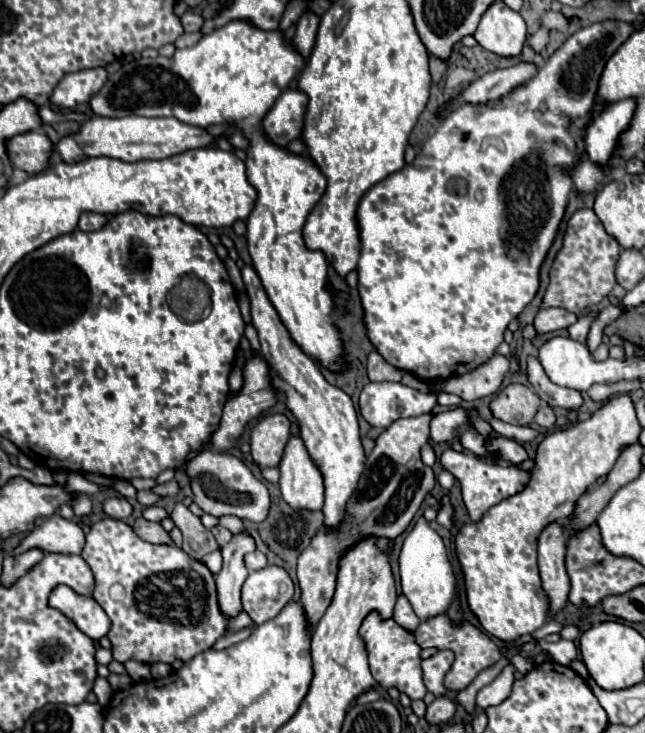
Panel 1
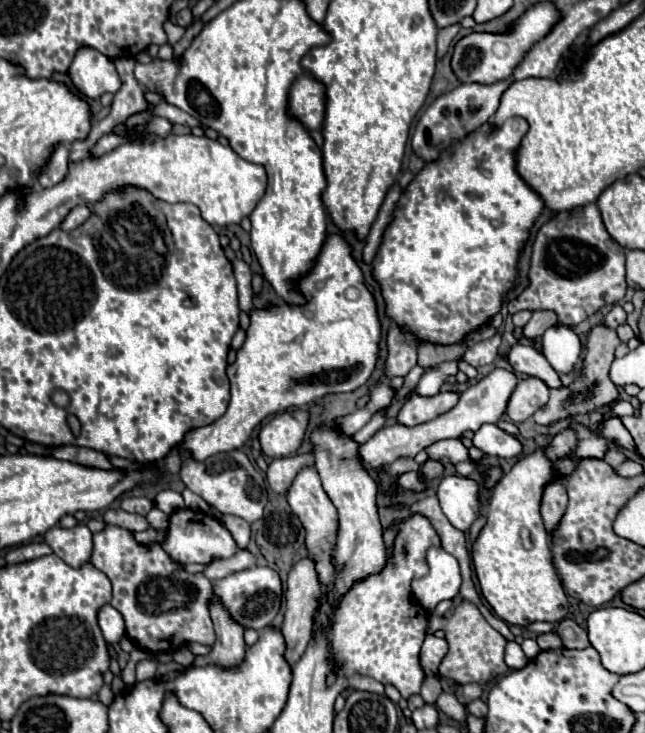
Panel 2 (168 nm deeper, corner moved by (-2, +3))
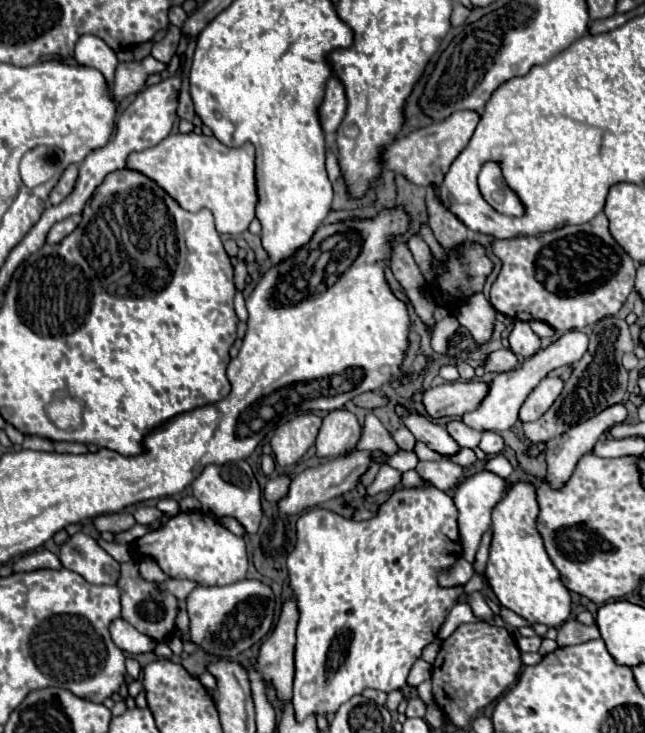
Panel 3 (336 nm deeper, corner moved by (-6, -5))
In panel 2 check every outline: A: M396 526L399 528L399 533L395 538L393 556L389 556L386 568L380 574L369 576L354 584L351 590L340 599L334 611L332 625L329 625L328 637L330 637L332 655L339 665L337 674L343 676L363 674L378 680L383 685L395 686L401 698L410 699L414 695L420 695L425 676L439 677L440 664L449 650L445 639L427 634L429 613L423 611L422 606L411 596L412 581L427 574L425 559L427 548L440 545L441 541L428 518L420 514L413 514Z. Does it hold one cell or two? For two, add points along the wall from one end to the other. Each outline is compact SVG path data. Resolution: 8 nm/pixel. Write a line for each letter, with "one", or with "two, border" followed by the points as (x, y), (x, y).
A: two, border (427, 634), (419, 651), (419, 664), (425, 675)

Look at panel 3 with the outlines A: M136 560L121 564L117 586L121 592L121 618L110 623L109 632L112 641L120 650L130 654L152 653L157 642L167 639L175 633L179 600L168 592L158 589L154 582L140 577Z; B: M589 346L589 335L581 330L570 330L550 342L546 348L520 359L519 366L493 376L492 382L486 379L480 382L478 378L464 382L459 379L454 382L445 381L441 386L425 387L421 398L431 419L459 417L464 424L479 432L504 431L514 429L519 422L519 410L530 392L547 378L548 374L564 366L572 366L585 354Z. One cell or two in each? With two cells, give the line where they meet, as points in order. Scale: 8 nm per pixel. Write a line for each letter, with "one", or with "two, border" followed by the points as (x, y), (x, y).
A: two, border (121, 618), (139, 630), (157, 641)
B: two, border (491, 382), (485, 397), (480, 403), (472, 411), (468, 411), (460, 418)

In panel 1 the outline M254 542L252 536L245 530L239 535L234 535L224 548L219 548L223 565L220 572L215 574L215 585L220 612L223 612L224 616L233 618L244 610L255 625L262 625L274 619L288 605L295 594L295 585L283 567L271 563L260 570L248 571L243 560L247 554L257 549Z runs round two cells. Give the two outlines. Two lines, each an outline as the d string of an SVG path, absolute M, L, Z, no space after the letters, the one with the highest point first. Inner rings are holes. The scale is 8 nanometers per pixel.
M245 530L234 535L224 548L219 548L223 565L220 572L215 574L215 585L220 612L228 618L237 616L243 610L241 590L249 572L243 560L257 549L254 542Z
M270 563L260 570L250 571L241 590L243 610L255 625L262 625L288 605L295 594L294 586L283 567Z

